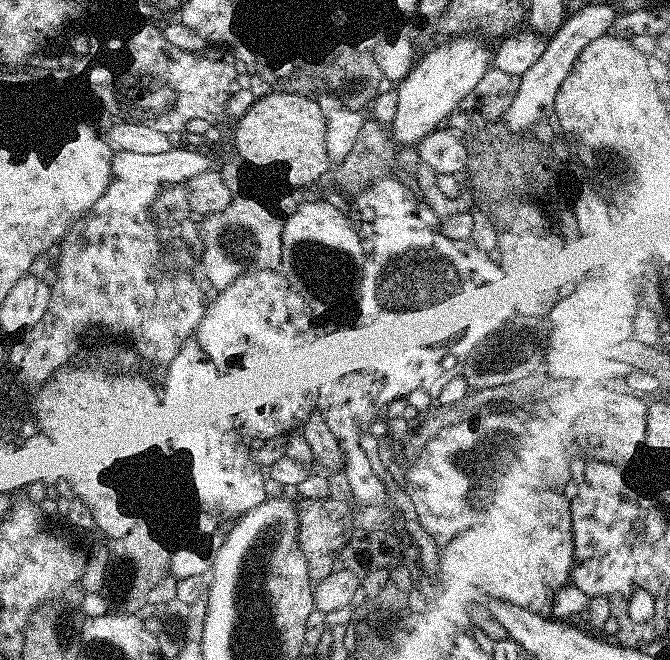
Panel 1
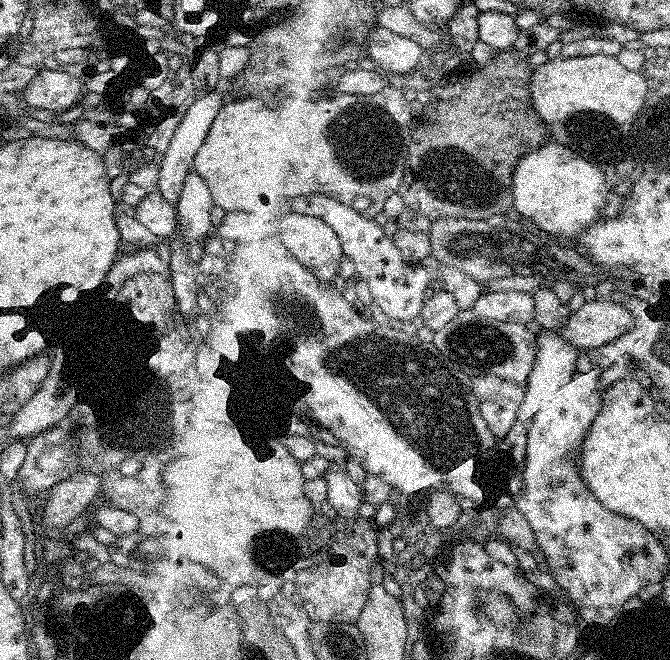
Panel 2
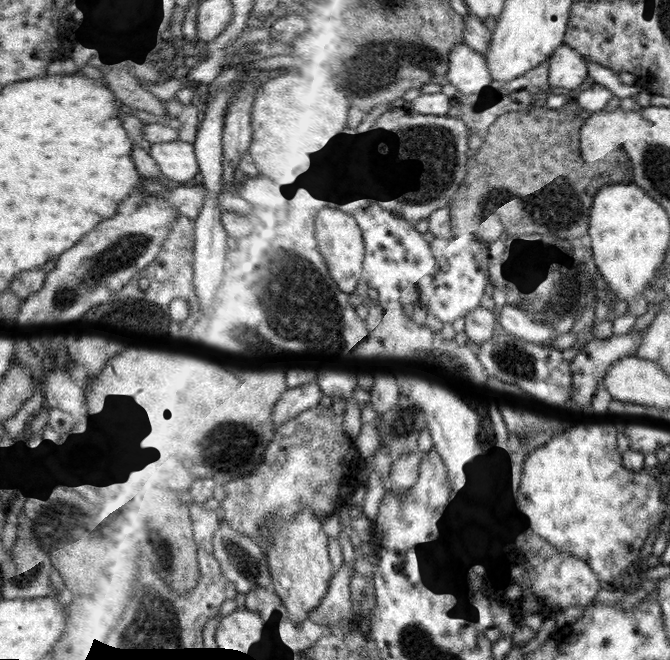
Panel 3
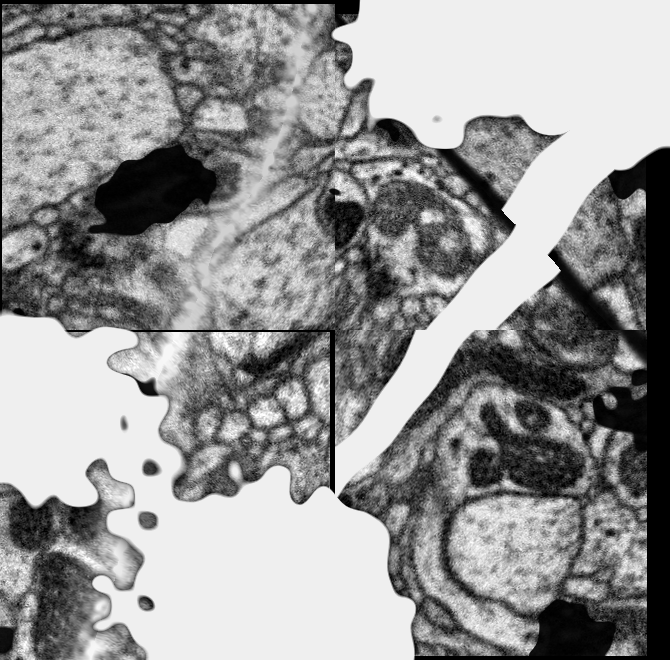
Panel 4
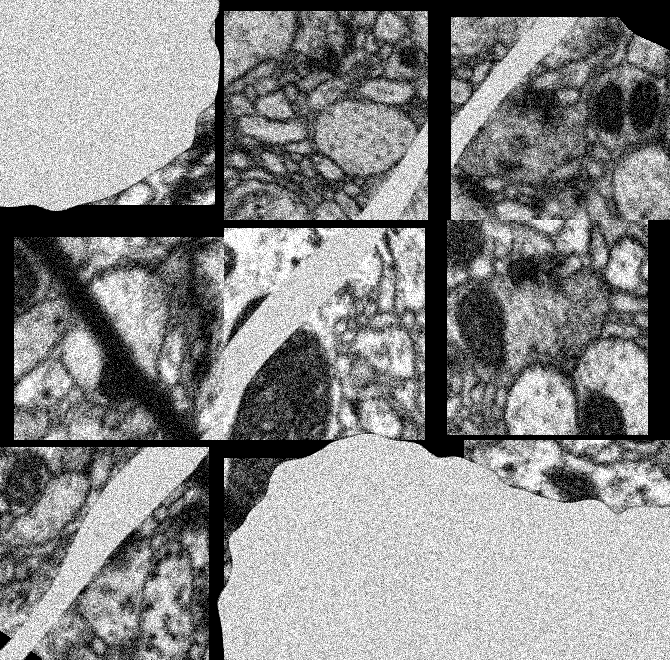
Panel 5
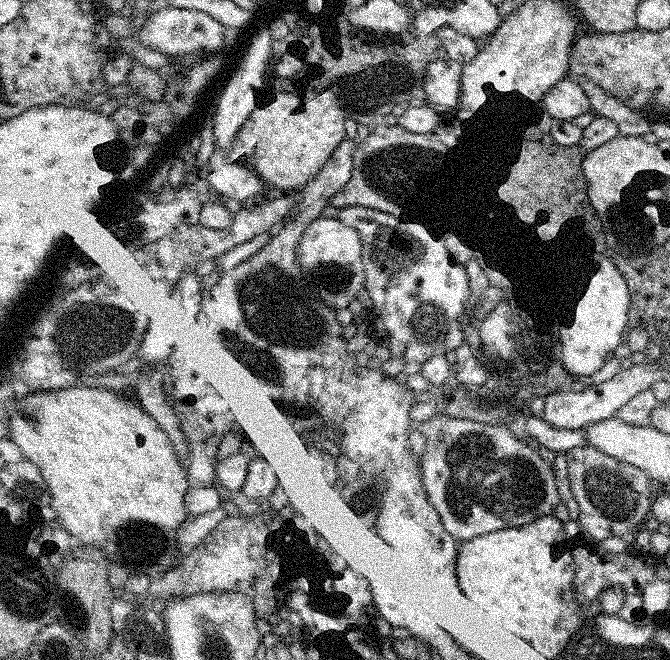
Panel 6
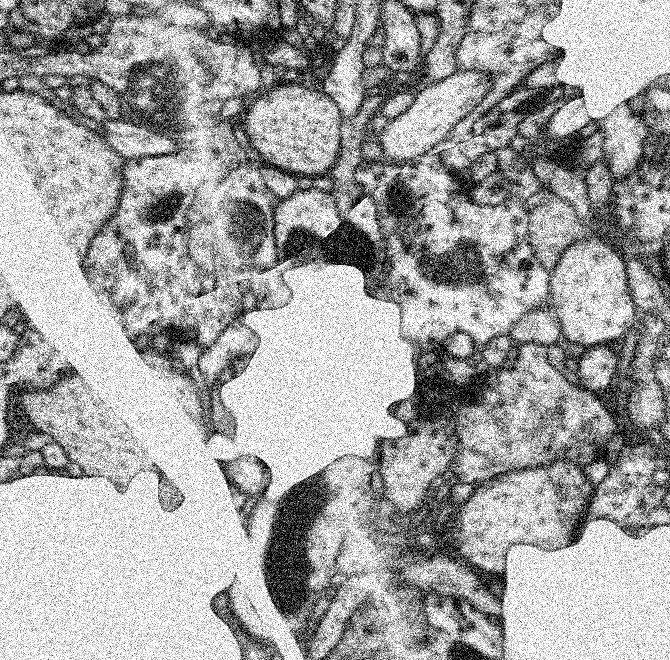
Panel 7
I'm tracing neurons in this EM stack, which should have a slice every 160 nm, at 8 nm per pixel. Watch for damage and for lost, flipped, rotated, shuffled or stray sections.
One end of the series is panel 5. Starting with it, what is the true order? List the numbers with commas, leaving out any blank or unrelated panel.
5, 2, 3, 6, 4, 1, 7

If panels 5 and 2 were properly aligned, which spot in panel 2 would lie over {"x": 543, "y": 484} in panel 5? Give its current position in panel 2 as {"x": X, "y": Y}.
{"x": 593, "y": 261}

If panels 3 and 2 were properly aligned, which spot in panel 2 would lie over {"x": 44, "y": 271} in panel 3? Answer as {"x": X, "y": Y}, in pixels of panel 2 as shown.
{"x": 32, "y": 375}

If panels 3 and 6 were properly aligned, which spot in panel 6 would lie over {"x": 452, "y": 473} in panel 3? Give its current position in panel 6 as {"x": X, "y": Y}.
{"x": 371, "y": 587}

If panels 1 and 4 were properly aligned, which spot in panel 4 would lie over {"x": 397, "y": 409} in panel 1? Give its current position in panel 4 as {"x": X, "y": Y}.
{"x": 404, "y": 314}

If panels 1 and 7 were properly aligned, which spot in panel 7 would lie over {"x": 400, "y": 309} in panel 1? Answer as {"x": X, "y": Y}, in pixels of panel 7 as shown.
{"x": 436, "y": 286}

